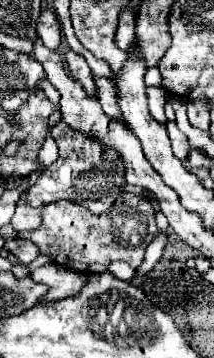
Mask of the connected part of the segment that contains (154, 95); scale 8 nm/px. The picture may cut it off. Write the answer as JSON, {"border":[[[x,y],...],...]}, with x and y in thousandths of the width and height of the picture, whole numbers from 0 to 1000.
{"border":[[[696,240],[687,246],[687,279],[696,279],[696,313],[706,324],[771,346],[780,330],[771,330],[771,251],[752,251],[743,240]]]}

